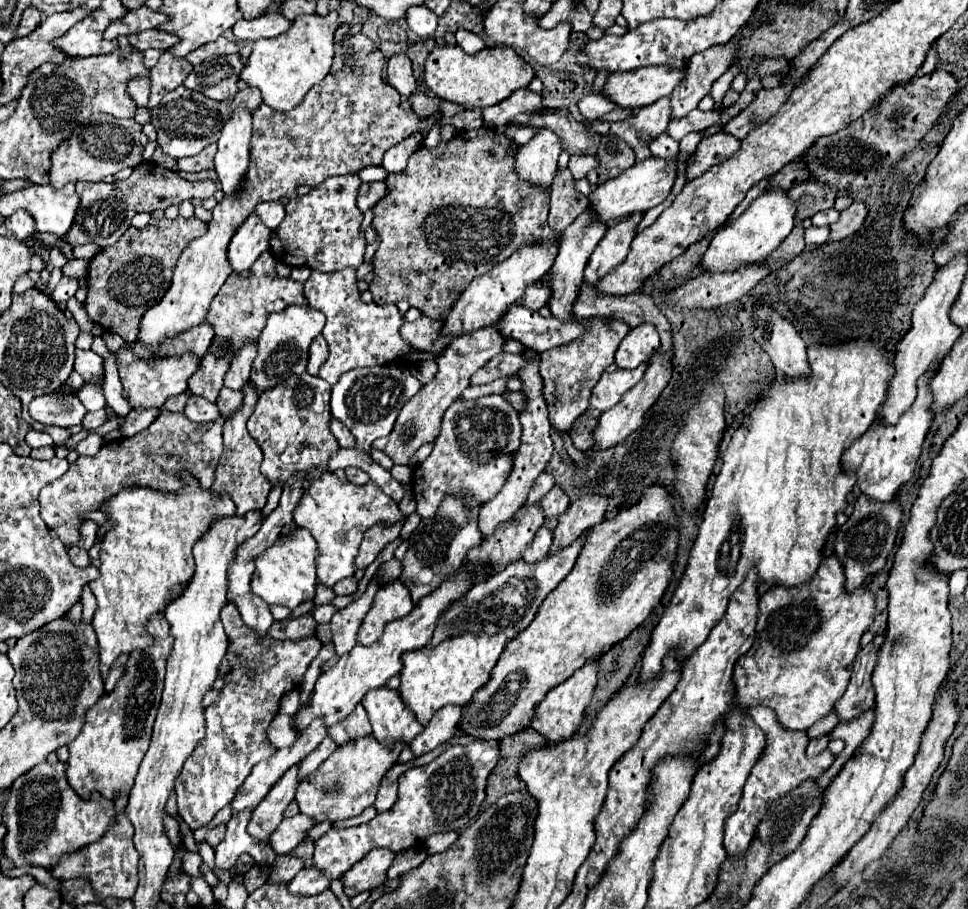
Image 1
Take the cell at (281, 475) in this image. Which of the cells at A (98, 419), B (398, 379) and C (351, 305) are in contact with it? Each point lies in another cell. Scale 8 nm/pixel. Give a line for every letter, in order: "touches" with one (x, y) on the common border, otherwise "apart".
A: apart
B: touches (329, 401)
C: touches (324, 379)

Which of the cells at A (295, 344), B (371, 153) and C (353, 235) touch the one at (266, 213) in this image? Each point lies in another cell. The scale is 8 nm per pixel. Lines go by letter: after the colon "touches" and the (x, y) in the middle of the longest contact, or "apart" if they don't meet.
A: apart
B: touches (266, 201)
C: touches (283, 219)

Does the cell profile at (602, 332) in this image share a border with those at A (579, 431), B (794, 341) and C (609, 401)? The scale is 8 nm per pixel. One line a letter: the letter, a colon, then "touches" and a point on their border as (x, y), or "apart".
A: touches (575, 419)
B: apart
C: touches (593, 388)

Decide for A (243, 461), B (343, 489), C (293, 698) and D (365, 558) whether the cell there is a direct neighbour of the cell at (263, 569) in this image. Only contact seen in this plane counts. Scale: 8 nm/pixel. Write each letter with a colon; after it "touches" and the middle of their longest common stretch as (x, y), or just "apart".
A: apart
B: touches (317, 549)
C: apart
D: apart

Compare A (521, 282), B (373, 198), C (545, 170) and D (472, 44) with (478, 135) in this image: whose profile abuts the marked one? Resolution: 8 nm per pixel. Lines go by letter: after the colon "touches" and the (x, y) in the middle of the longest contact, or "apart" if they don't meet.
A: touches (491, 269)
B: touches (377, 202)
C: touches (524, 181)
D: apart

